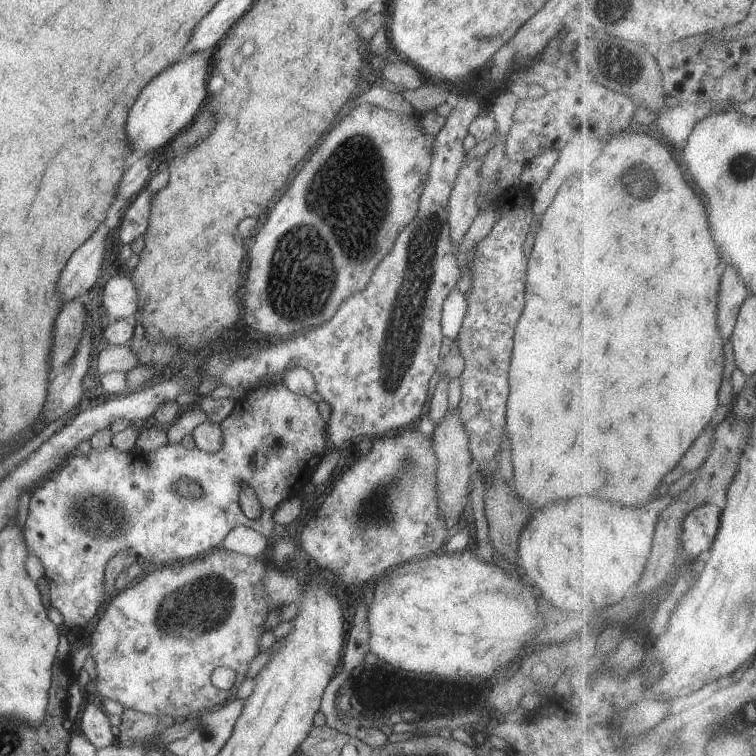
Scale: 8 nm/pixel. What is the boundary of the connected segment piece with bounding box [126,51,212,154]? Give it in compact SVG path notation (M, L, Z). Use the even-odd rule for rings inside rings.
M210 52L192 54L180 62L162 70L138 96L136 104L128 112L126 138L128 146L136 152L151 154L164 148L168 142L194 122L200 111L207 106L208 96L208 60Z

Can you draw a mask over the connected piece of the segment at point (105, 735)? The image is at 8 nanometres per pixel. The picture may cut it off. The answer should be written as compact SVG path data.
M89 704L82 710L78 726L84 736L94 744L97 749L116 744L116 736L112 734L109 714L104 708Z

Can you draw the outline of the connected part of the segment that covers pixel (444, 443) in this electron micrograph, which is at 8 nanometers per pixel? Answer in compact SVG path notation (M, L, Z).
M458 410L447 411L444 420L435 425L433 440L436 458L438 458L437 492L440 512L452 524L452 520L460 516L462 508L471 500L468 485L472 480L472 474L476 471L470 448L468 448L468 432L464 428L462 418L458 416Z

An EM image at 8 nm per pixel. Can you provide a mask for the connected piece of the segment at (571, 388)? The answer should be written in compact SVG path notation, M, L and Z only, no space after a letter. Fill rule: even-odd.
M631 128L617 133L607 141L593 147L585 154L577 155L577 160L574 169L568 175L568 179L559 189L559 193L552 198L552 204L544 211L543 219L540 226L535 232L534 246L532 252L527 260L527 274L525 286L525 306L522 314L518 319L518 324L515 328L513 336L513 349L511 354L511 365L509 368L509 385L510 394L508 395L506 418L505 418L505 432L510 436L510 448L512 448L512 466L514 468L514 486L511 486L513 492L522 498L526 504L536 510L550 506L555 506L554 502L560 503L560 500L566 498L574 498L574 496L602 496L606 500L616 500L614 505L623 506L646 506L650 500L654 498L656 490L662 486L666 474L670 474L676 466L680 465L682 458L688 454L688 451L697 444L699 438L705 433L708 428L713 426L716 421L716 412L720 408L720 388L723 386L725 380L724 368L726 368L726 354L724 354L724 336L720 330L720 301L722 292L723 269L725 268L725 261L719 254L719 246L714 240L712 234L712 225L710 224L711 215L708 216L708 208L702 202L702 198L698 196L698 192L690 186L690 182L686 180L684 170L680 168L676 156L672 154L672 150L660 142L658 138L650 136L650 134L636 134L636 130Z

